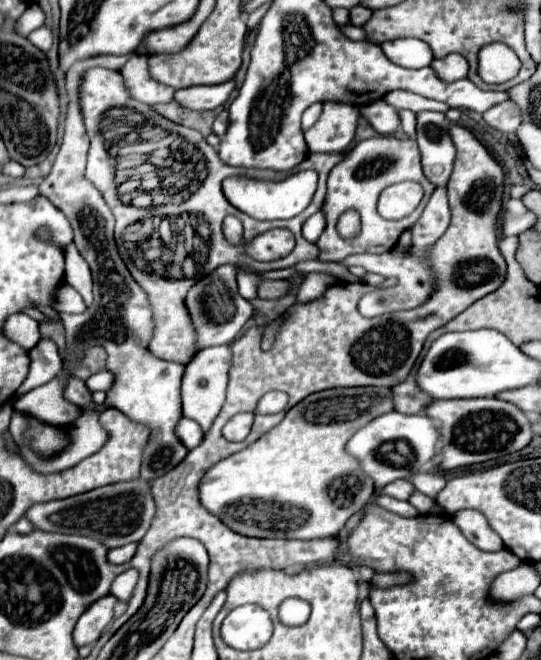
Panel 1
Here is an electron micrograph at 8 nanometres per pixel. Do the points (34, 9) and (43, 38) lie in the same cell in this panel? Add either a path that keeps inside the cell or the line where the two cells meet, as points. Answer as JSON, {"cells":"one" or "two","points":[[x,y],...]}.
{"cells":"two","points":[[27,37],[32,31],[34,31],[34,29],[38,29],[38,27],[41,27],[43,24],[47,23]]}

